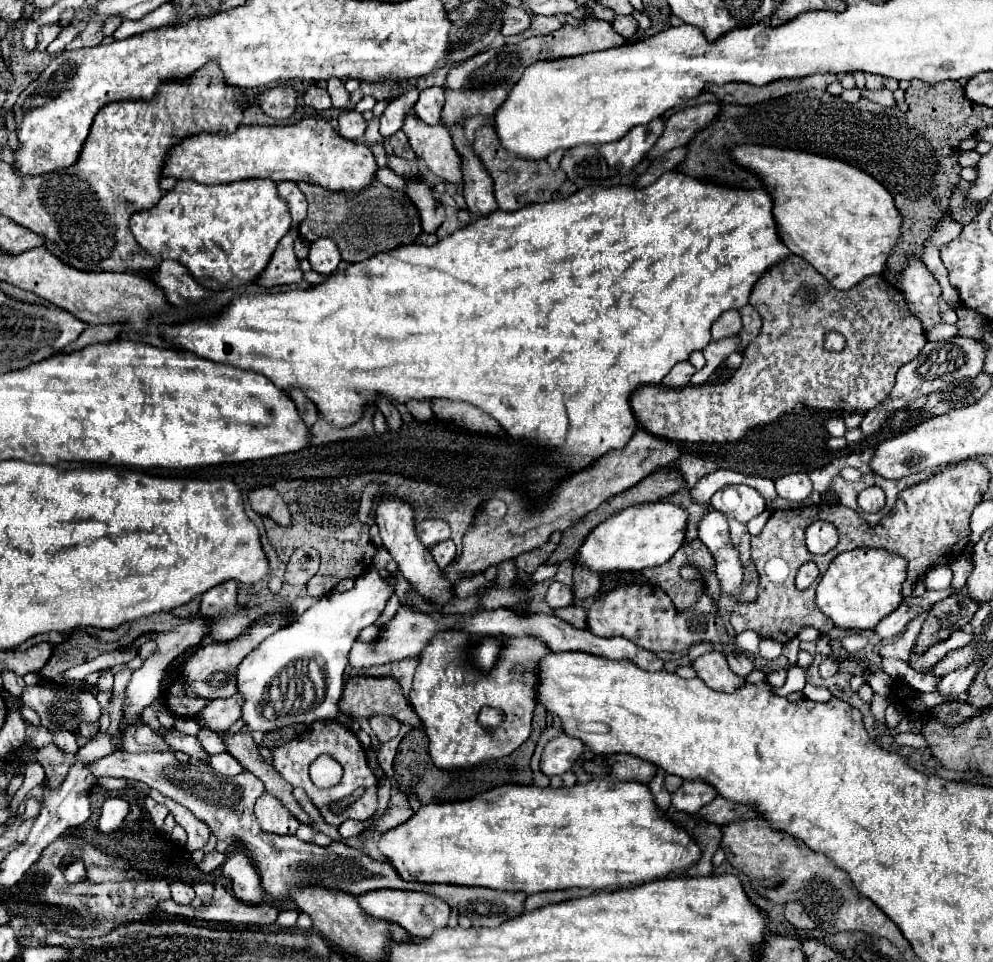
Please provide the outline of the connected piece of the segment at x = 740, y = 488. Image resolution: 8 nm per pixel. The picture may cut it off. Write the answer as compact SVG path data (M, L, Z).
M745 484L725 486L711 498L713 508L719 508L723 514L747 524L751 518L759 516L765 510L763 496Z

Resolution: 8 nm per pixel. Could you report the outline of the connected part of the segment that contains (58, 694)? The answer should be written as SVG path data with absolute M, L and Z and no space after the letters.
M25 686L21 702L41 716L41 724L51 730L77 730L79 722L97 722L101 706L95 692L75 692L67 686Z

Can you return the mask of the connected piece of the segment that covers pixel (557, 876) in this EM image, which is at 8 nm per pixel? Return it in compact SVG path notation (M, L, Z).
M605 776L571 788L505 784L469 800L427 804L405 824L387 830L379 848L405 880L485 886L503 892L523 892L527 896L567 888L603 890L609 886L645 884L665 878L679 868L691 868L699 860L699 844L655 804L647 784L613 784Z

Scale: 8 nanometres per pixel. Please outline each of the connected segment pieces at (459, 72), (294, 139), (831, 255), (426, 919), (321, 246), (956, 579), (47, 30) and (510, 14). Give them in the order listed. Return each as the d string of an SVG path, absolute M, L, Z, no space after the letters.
M587 20L585 26L573 28L565 24L551 36L537 36L537 38L527 38L515 46L505 44L503 48L497 50L487 50L481 52L465 62L459 62L451 68L443 90L445 90L445 106L441 112L441 124L443 126L453 126L459 122L465 122L471 116L491 116L495 108L507 98L509 90L515 86L515 82L521 78L523 70L533 64L535 60L545 60L545 58L567 58L567 56L579 56L587 52L597 52L597 50L609 50L609 48L619 48L627 40L619 36L609 22L605 20Z
M321 118L301 120L293 126L239 126L233 134L197 134L189 140L177 144L167 156L163 176L173 176L179 180L195 180L199 184L215 186L215 184L231 184L247 178L269 178L273 182L293 180L293 182L311 182L319 184L327 190L343 190L343 192L361 192L375 180L375 172L379 170L375 156L369 146L359 142L343 140L329 122Z
M739 146L735 148L733 158L739 160L741 166L757 172L763 178L765 186L771 190L771 196L775 200L773 214L785 246L793 254L805 258L813 268L817 268L833 288L851 290L863 278L885 272L887 260L901 240L903 216L895 208L891 194L875 178L839 160L769 146Z
M373 890L373 892L365 892L361 896L357 896L359 906L363 908L365 914L373 916L373 918L381 918L381 920L389 920L393 924L399 924L401 928L405 928L411 936L415 938L429 938L433 936L435 930L445 928L447 920L449 920L449 906L427 894L427 892L405 892L405 890Z
M319 238L311 244L311 252L309 252L309 262L311 262L311 268L319 274L331 274L339 262L341 262L341 256L339 256L339 250L335 246L333 240L327 240L327 238Z
M959 558L957 562L951 564L951 570L953 570L953 590L963 590L965 588L965 582L971 574L971 560L969 558Z
M53 24L53 26L45 26L45 28L41 28L41 32L39 32L39 36L37 36L37 50L45 50L55 38L57 38L57 34L61 32L61 26L59 24Z
M513 6L505 8L505 14L503 14L503 30L501 30L503 36L521 34L529 26L531 26L531 18L521 8L513 8Z

